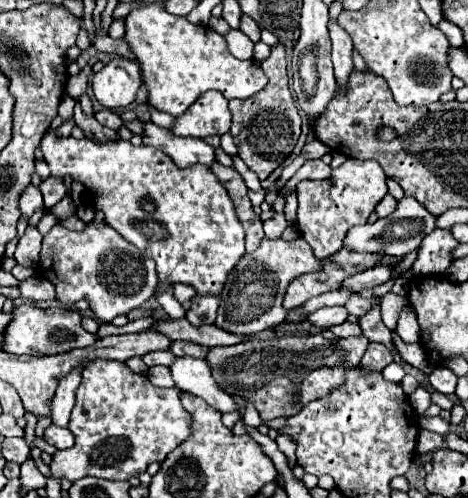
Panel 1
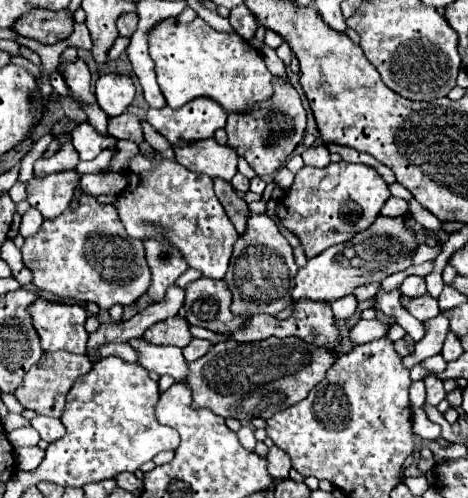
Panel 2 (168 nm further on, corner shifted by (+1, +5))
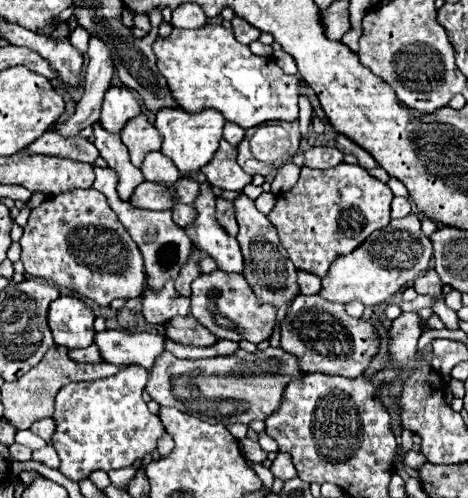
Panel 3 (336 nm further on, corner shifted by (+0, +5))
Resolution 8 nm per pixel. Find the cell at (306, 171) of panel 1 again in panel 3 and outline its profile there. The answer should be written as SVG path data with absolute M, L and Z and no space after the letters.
M317 146L305 152L305 162L303 166L307 168L331 168L343 162L343 152L337 148L327 148L327 146Z

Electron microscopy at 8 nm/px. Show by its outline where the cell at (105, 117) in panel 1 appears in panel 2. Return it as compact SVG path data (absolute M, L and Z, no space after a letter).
M122 114L122 116L108 118L108 128L110 128L110 134L116 138L130 138L136 144L140 144L144 140L140 118L134 114Z

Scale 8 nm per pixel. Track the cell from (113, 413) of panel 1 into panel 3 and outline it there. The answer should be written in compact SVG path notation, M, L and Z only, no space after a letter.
M131 364L115 376L93 382L71 382L59 390L53 416L55 434L51 442L61 458L59 470L67 478L79 482L93 470L109 472L125 468L157 448L157 440L165 434L165 428L143 400L147 376L145 368Z

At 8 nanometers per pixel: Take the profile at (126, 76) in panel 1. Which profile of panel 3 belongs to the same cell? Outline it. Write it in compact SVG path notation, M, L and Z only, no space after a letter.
M113 86L107 90L105 98L103 98L103 108L101 108L101 116L99 116L99 124L113 134L119 134L127 120L139 116L141 106L135 100L133 92L127 90L125 86Z

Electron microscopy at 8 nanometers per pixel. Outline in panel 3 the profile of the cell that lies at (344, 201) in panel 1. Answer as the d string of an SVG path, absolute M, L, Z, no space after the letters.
M341 162L327 170L303 168L297 184L277 196L277 204L267 218L277 228L295 268L323 278L335 258L353 252L373 230L389 224L391 200L393 192L387 184L369 176L361 166Z

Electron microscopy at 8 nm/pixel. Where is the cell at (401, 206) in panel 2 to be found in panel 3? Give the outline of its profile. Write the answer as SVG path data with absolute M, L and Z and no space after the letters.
M393 198L391 218L403 218L403 216L407 216L411 212L413 212L413 208L411 208L411 202L407 198Z

